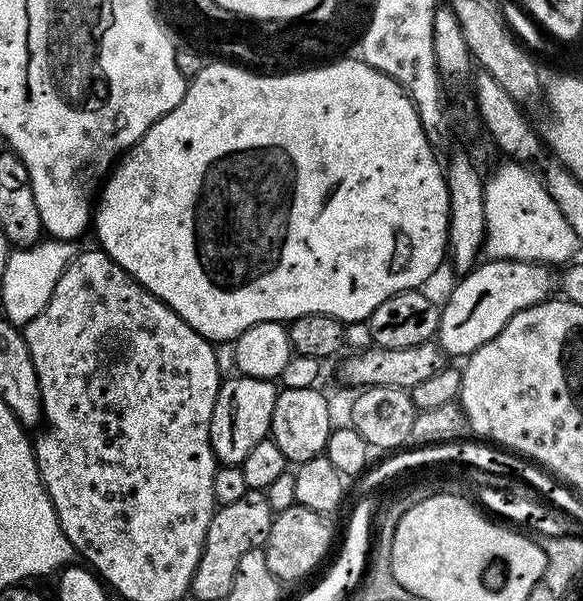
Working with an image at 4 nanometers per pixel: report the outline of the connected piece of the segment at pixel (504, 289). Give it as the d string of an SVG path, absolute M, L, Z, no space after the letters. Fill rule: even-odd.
M486 259L469 273L459 276L446 302L441 302L438 315L436 342L446 357L469 357L484 347L488 339L496 339L512 315L547 300L551 296L550 288L553 285L555 288L556 277L546 269L549 268L545 264L532 261Z

